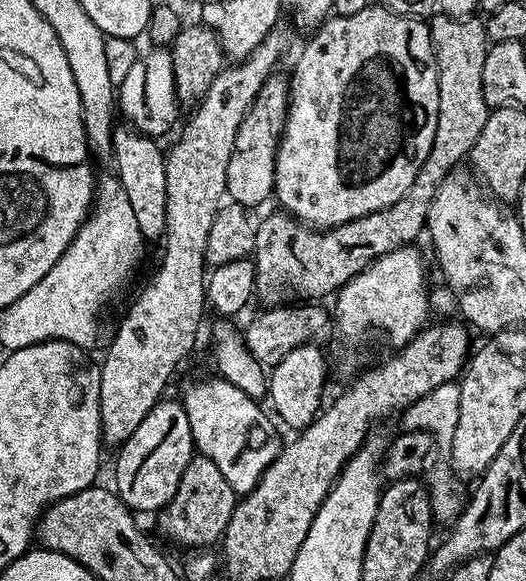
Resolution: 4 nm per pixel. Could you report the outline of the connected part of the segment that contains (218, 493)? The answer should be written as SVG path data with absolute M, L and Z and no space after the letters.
M194 453L193 459L183 468L183 480L179 480L179 488L175 496L160 511L161 530L173 542L181 546L197 546L193 548L213 548L225 537L225 529L231 520L231 512L237 507L239 495L234 492L231 485L227 484L226 477L219 472L219 467L213 460L201 453Z

